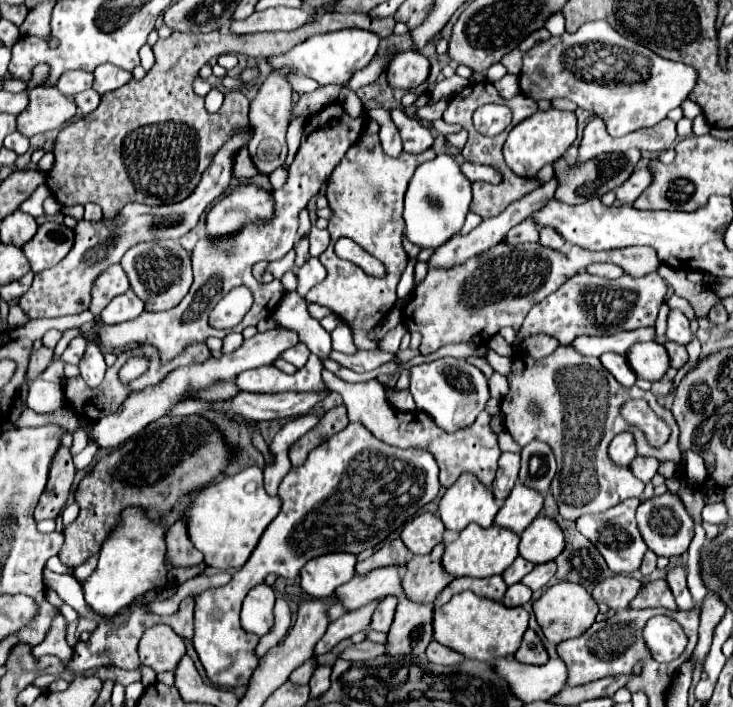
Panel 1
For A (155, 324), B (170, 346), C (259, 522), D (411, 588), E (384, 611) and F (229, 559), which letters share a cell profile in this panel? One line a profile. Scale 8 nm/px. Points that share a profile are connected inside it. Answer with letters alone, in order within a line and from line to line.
A B
C F
D
E

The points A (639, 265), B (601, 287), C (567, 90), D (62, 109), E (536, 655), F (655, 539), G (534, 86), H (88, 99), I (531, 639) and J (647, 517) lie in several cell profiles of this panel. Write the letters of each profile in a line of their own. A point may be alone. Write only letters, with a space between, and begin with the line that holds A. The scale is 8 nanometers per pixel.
A
B
C G
D
E I
F J
H

